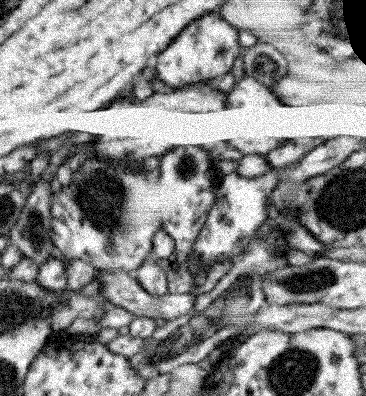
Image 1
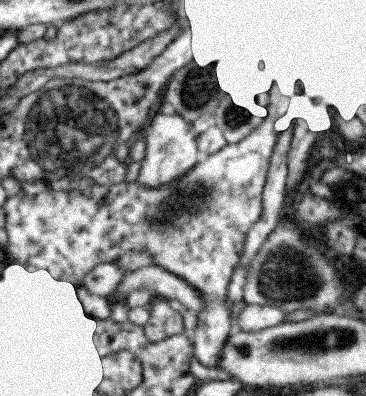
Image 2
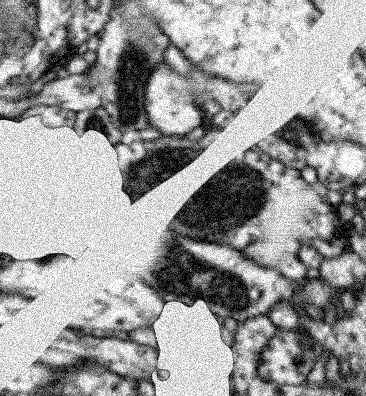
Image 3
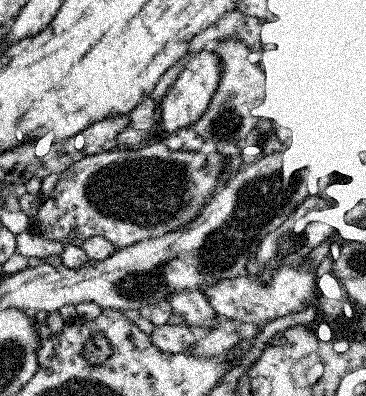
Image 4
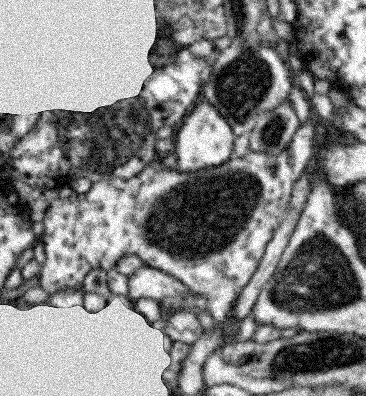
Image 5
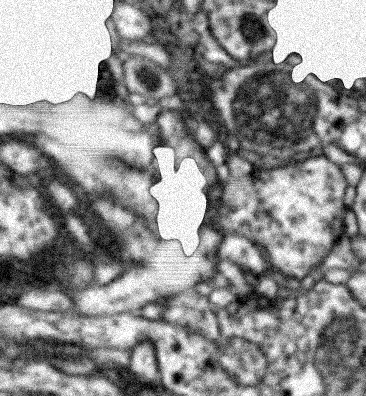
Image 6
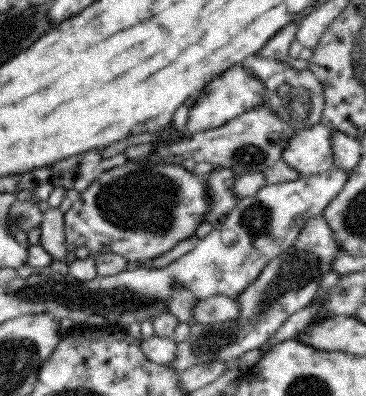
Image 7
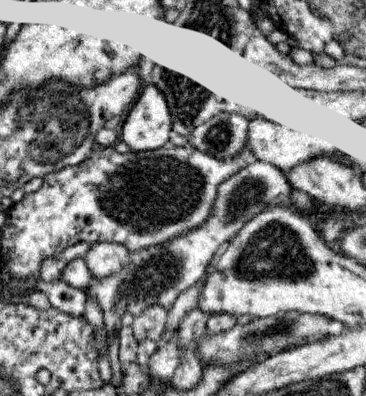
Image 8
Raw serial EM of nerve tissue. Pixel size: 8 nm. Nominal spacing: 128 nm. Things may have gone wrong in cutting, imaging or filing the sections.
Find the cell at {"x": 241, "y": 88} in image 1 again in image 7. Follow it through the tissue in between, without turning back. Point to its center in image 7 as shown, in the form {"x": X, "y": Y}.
{"x": 309, "y": 153}

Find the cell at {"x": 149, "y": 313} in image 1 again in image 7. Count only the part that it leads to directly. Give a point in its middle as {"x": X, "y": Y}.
{"x": 216, "y": 309}

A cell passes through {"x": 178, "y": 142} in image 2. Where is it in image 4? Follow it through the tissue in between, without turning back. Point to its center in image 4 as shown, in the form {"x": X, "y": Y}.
{"x": 184, "y": 102}

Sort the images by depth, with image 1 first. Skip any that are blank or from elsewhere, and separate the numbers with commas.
1, 7, 4, 3, 8, 5, 2, 6

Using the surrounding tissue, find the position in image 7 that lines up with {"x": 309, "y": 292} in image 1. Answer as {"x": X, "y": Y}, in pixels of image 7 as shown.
{"x": 332, "y": 308}

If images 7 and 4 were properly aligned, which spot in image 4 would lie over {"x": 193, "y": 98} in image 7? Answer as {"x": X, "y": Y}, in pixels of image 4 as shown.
{"x": 172, "y": 78}

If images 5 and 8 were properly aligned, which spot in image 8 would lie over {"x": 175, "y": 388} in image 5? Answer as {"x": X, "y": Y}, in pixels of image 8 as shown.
{"x": 145, "y": 390}

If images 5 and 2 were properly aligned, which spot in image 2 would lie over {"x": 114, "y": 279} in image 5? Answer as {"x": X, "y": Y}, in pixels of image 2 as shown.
{"x": 93, "y": 279}

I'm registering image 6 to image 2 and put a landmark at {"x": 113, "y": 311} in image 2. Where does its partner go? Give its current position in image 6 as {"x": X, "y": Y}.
{"x": 243, "y": 294}

